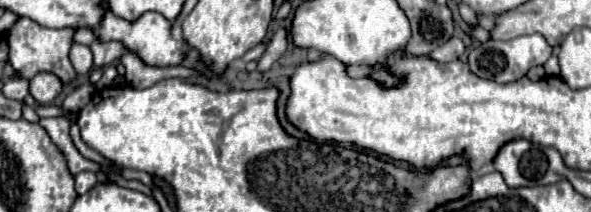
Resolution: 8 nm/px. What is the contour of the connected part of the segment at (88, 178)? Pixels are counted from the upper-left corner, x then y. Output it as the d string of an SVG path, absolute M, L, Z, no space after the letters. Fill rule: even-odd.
M79 172L75 176L75 190L77 190L77 194L85 194L95 184L97 184L97 176L93 172Z

